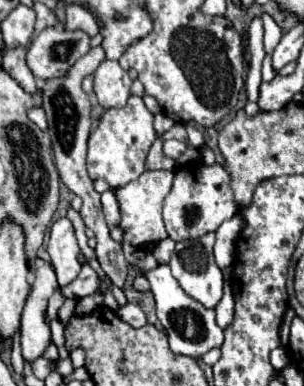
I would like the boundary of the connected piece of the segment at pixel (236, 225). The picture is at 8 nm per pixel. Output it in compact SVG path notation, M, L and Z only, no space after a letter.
M236 211L236 215L232 219L226 219L216 231L214 257L220 269L232 265L232 255L236 249L236 235L240 235L240 227L244 227L244 215Z

